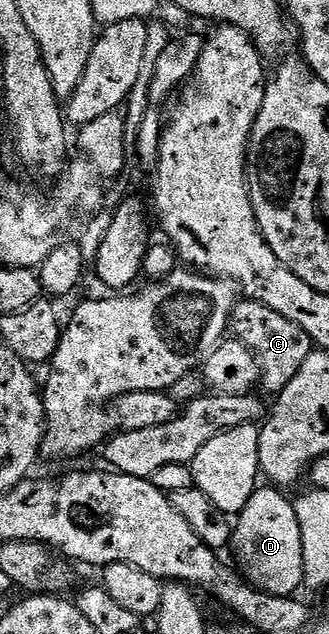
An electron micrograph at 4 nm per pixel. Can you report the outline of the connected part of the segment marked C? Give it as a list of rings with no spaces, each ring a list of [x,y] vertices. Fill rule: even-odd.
[[[242,300],[235,305],[230,314],[229,333],[237,341],[242,342],[258,361],[258,373],[260,375],[261,389],[266,389],[271,396],[281,394],[282,389],[300,372],[300,364],[308,360],[312,343],[310,337],[302,328],[292,324],[290,320],[284,320],[278,312],[272,312],[272,308],[264,308],[264,304],[256,304],[249,300]]]

